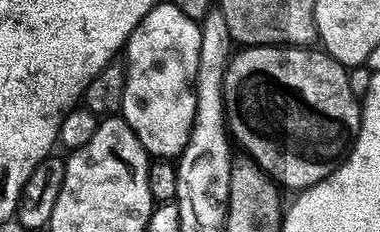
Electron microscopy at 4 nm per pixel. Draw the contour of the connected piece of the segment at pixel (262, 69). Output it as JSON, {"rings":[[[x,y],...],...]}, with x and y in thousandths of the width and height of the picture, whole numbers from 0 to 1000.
{"rings":[[[663,194],[608,241],[587,349],[603,578],[734,802],[792,823],[884,737],[932,616],[953,526],[947,418],[918,375],[913,284],[826,203]]]}

